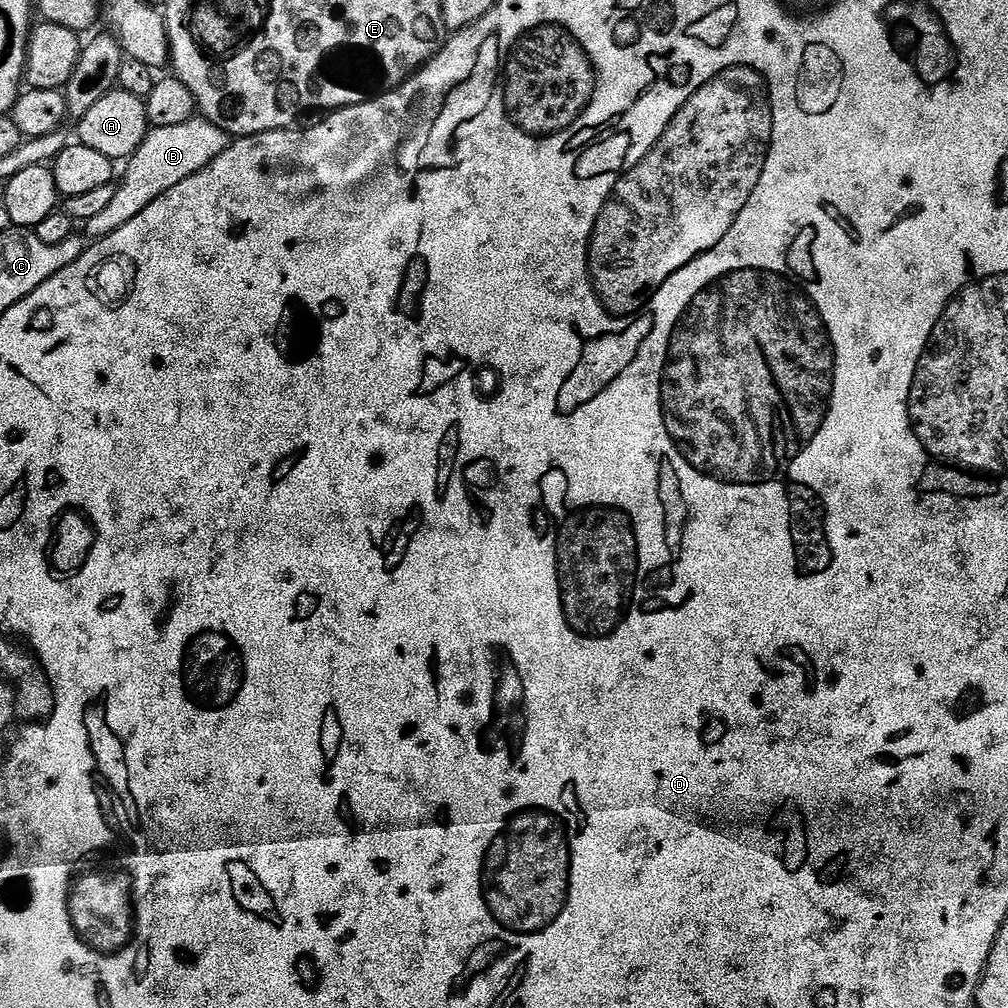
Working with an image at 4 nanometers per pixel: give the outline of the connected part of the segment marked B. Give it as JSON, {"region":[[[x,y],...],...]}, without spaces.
{"region":[[[203,118],[187,120],[182,122],[182,126],[152,128],[142,146],[138,146],[135,154],[128,157],[128,169],[121,180],[119,177],[110,206],[106,206],[102,214],[86,222],[86,228],[92,235],[91,239],[101,240],[103,236],[114,234],[114,230],[122,230],[122,226],[126,226],[130,218],[138,218],[138,214],[142,214],[142,210],[146,210],[146,206],[150,206],[154,198],[166,194],[170,186],[186,182],[186,178],[198,174],[198,170],[202,170],[211,160],[218,158],[218,154],[222,154],[222,150],[226,150],[229,143],[230,137],[227,132]]]}

